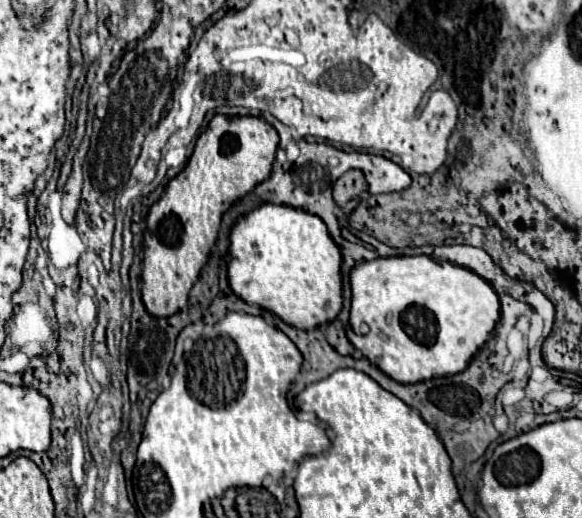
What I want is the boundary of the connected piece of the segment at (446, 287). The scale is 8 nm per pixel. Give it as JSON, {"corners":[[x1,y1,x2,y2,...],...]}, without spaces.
{"corners":[[427,255,365,261,351,271,351,289,349,341,399,383,419,383,465,371,501,317,499,295,483,277]]}

